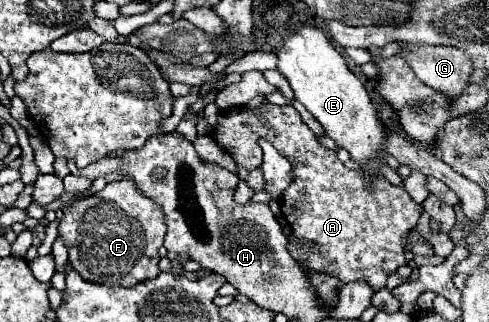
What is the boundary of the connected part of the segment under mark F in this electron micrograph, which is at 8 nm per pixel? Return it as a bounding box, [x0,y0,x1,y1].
[59,177,167,287]

